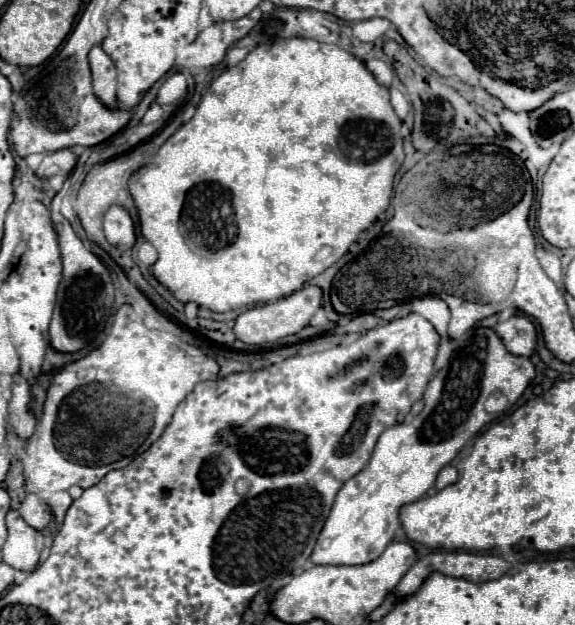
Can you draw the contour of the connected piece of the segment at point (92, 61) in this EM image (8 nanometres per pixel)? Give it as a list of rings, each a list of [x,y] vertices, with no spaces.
[[[93,46],[89,52],[89,66],[93,76],[93,92],[95,96],[109,108],[117,106],[115,90],[117,90],[117,72],[113,60],[103,52],[101,46]]]

